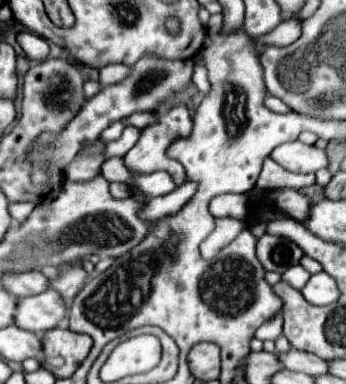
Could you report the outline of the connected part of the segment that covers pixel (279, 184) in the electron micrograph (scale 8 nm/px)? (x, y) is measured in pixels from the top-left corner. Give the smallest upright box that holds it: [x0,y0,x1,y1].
[257,158,315,190]

